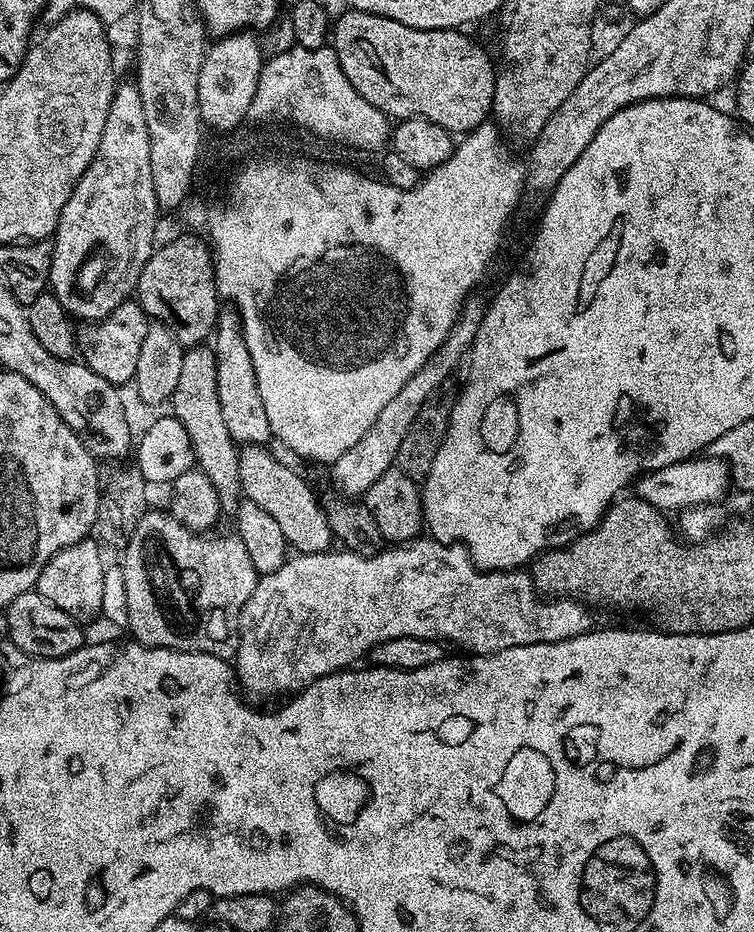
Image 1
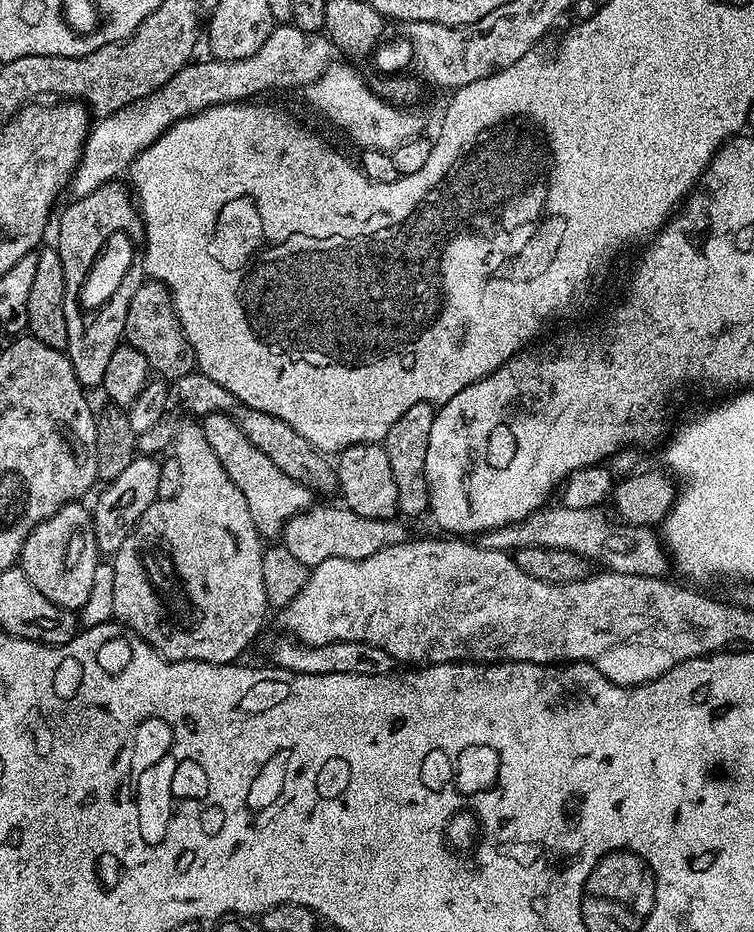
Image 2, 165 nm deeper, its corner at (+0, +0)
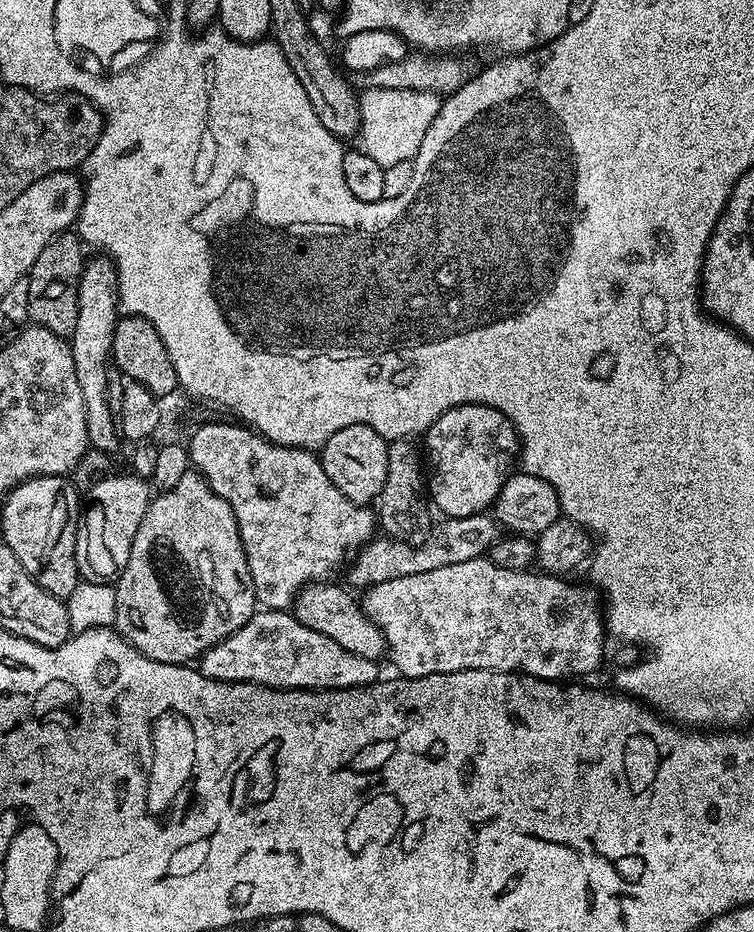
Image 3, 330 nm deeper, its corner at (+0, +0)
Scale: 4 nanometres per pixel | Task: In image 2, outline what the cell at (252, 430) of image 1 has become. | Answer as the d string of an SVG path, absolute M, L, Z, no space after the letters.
M215 412L203 417L202 423L206 442L210 442L210 450L218 454L218 462L222 462L222 470L226 470L230 482L242 490L242 498L246 498L246 506L250 506L250 514L261 537L279 537L290 517L298 516L313 507L314 494L306 486L294 482L294 478L282 474L282 470L274 466L274 462L270 462L270 458L266 458L266 454L262 454L262 450L250 442L250 438L246 438L231 416Z

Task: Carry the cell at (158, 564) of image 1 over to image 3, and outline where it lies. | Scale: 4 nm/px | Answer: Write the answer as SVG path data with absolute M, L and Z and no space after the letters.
M190 470L186 474L182 474L180 481L169 492L160 492L157 497L157 500L155 497L149 503L146 514L138 526L138 534L134 534L134 542L130 546L130 558L114 581L116 590L116 623L114 627L124 639L129 640L146 658L163 664L187 665L203 656L206 650L210 650L230 634L234 634L234 630L246 626L248 619L258 611L256 595L254 594L254 582L250 578L250 566L246 562L246 550L242 546L242 538L240 537L234 510L230 510L228 503L218 494L214 494L214 490L210 490L210 486L202 479L199 472Z

